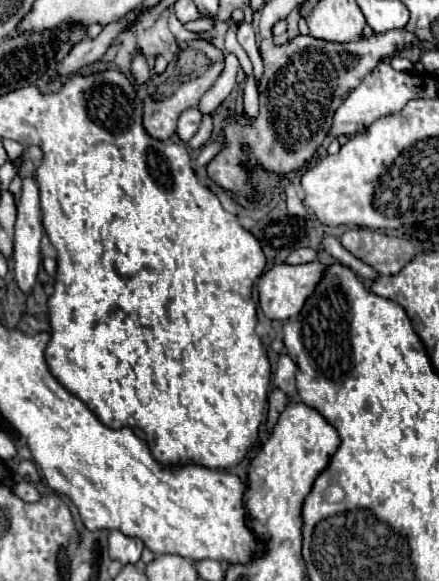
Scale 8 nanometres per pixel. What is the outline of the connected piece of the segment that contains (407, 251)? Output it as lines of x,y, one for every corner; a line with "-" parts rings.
349,229
341,235
341,245
381,275
395,275
413,259
417,249
411,241
375,233
369,229

